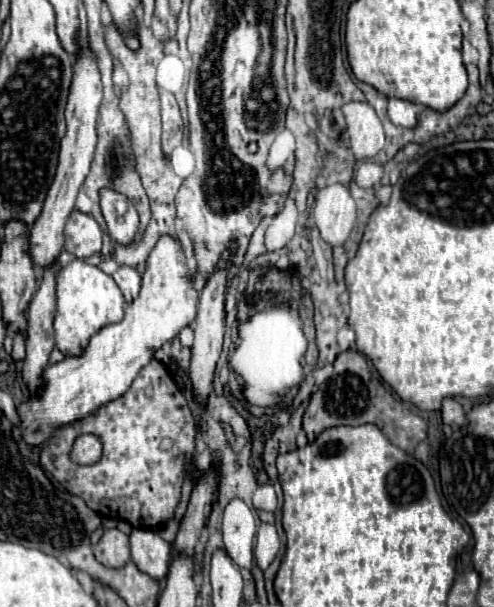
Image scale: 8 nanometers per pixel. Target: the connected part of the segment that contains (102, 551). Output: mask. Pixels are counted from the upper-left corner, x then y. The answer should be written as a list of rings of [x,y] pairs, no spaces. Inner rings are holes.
[[[106,529],[102,539],[94,545],[94,555],[106,567],[124,567],[130,561],[128,535],[118,529]]]

